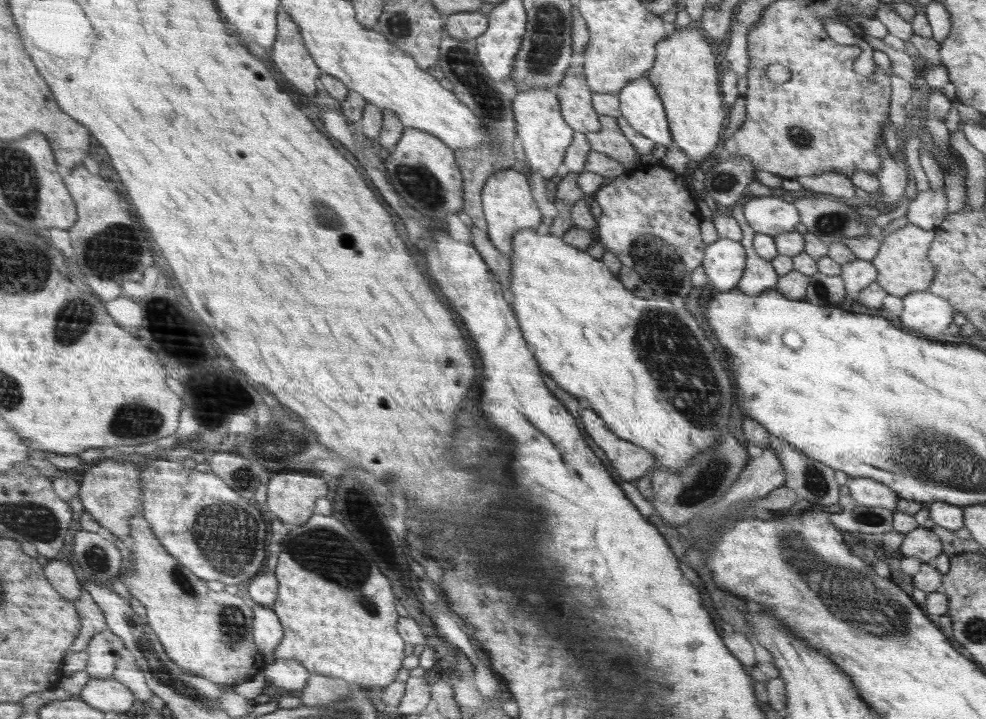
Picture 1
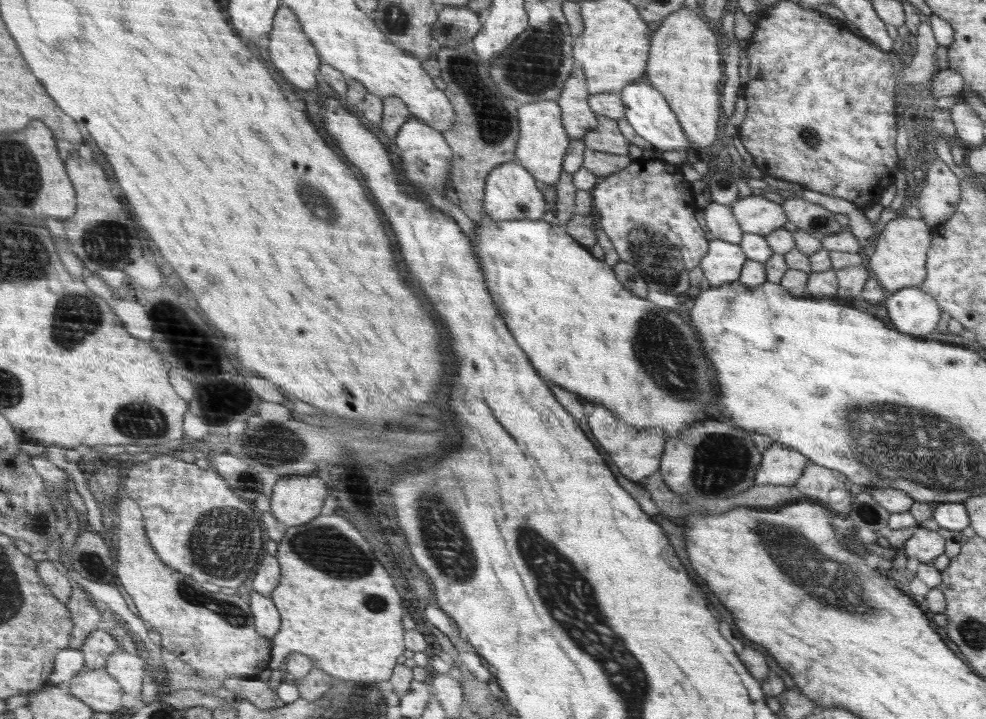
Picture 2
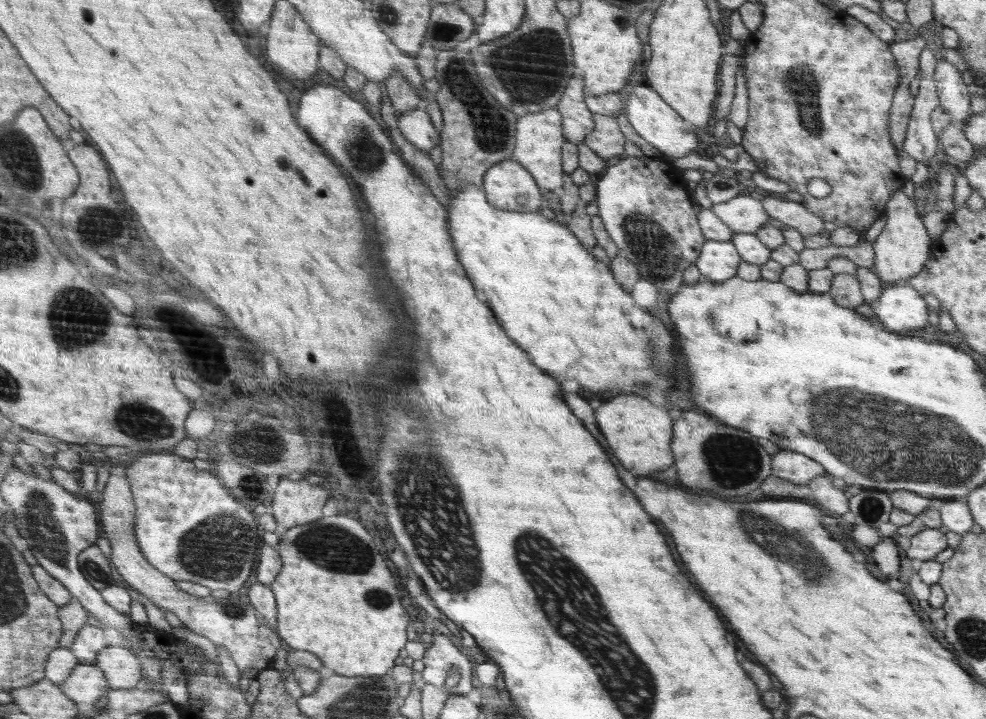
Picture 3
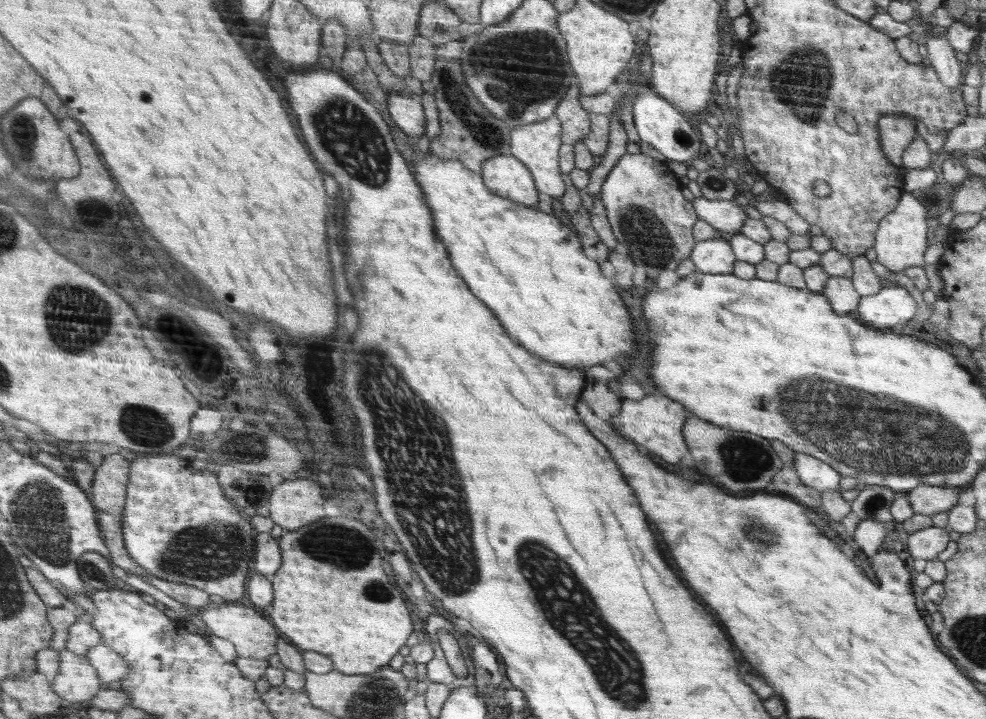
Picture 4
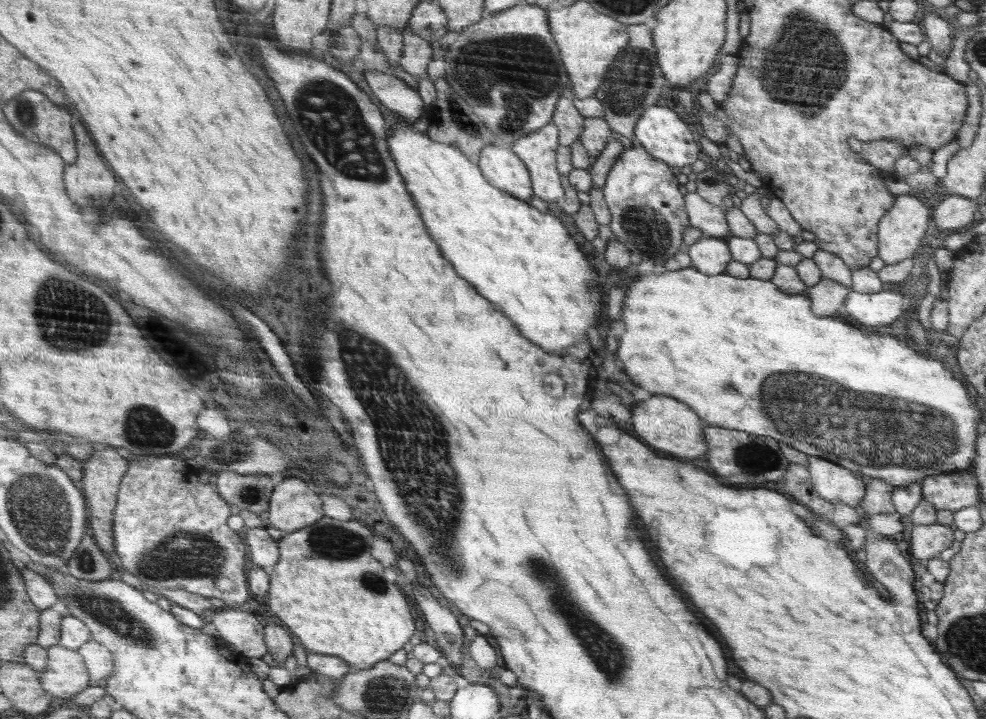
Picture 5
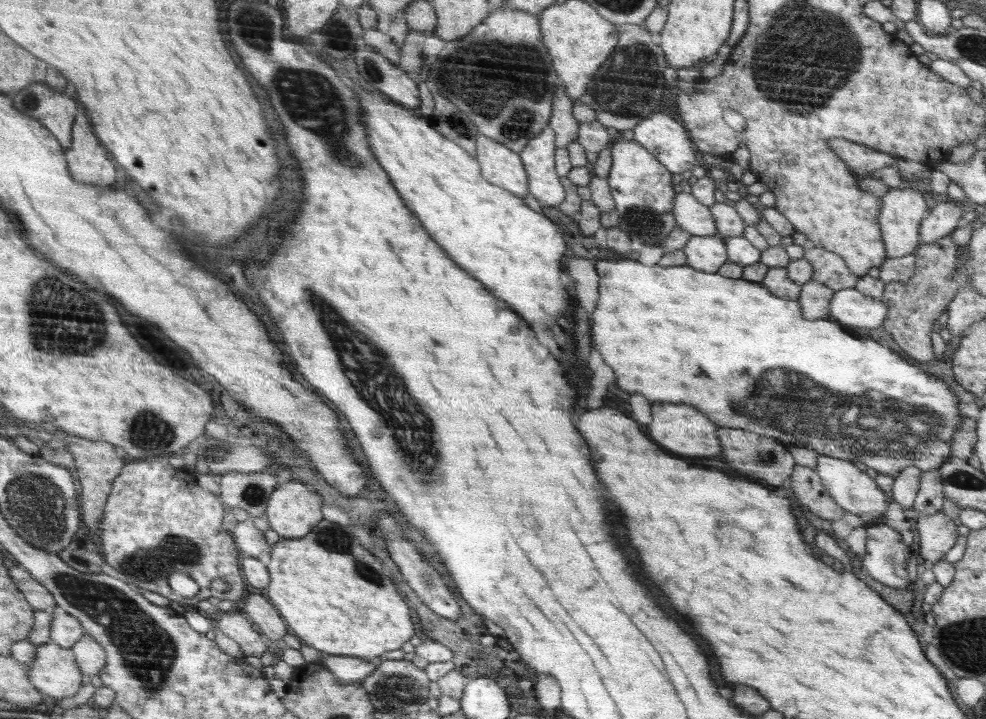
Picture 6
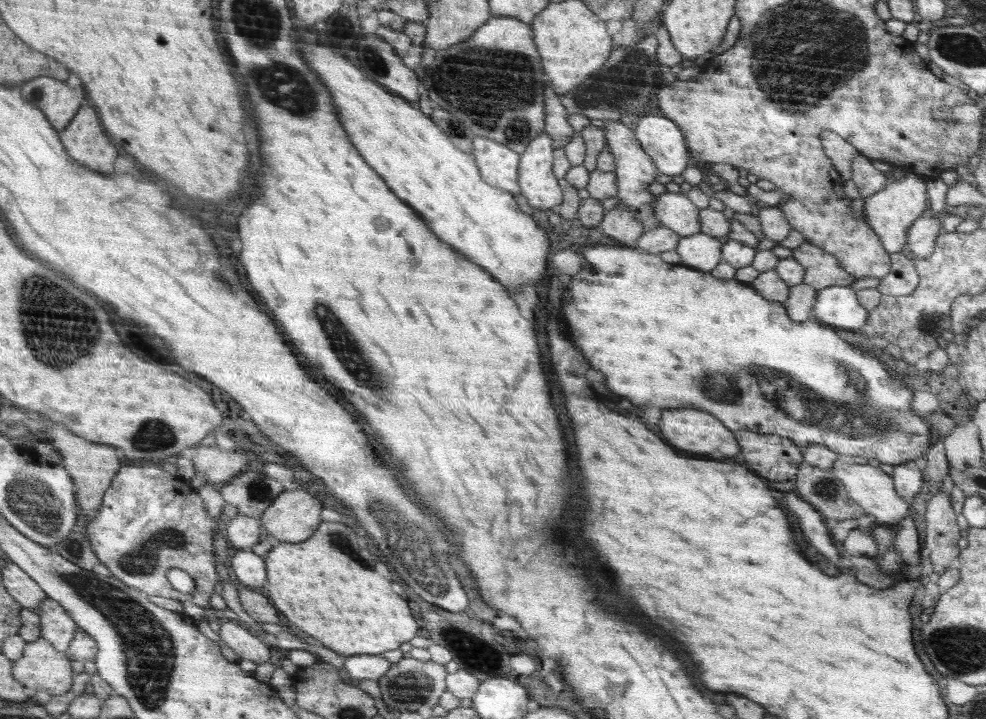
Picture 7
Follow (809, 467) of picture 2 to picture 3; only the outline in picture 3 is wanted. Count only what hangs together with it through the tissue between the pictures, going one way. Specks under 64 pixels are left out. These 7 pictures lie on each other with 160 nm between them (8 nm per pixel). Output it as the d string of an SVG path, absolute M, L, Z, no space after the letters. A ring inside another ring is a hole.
M830 474L813 478L806 486L813 491L816 502L830 514L834 512L837 517L849 511L849 495L846 491L836 489L832 485L834 477Z

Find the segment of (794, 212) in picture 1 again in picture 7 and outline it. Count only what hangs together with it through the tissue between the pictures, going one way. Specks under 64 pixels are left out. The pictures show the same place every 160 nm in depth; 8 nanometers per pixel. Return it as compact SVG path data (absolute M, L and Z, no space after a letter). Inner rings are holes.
M660 190L655 209L660 226L673 230L681 237L702 232L701 208L683 193L673 194Z

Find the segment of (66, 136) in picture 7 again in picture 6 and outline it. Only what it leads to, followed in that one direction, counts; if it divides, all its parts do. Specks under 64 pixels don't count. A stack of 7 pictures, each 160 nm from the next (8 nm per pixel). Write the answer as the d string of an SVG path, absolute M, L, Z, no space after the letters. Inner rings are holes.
M80 110L74 128L74 146L66 149L73 175L82 182L98 187L112 187L118 180L118 168L110 160L107 147L96 136L91 118Z

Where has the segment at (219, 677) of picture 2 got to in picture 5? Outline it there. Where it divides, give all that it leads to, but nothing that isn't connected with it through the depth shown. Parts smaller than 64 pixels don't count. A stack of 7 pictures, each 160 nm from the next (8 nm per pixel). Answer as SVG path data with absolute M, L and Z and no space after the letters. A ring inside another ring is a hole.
M116 448L93 451L91 457L85 463L85 477L82 482L86 489L87 500L89 501L89 515L91 533L99 542L103 550L117 553L116 541L116 510L120 501L122 481L125 480L126 472L130 468L130 462L120 456ZM222 608L210 620L220 633L220 640L233 645L236 652L252 658L262 659L269 652L264 638L264 626L248 612L234 608Z

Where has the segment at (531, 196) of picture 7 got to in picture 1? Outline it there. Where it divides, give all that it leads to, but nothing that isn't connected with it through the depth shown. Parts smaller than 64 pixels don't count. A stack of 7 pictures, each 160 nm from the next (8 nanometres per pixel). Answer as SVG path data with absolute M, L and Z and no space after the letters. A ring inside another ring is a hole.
M531 88L518 92L512 103L516 116L518 138L522 140L526 160L532 172L542 174L545 179L556 175L556 170L565 161L565 154L573 143L576 132L569 126L561 114L560 99L555 89Z

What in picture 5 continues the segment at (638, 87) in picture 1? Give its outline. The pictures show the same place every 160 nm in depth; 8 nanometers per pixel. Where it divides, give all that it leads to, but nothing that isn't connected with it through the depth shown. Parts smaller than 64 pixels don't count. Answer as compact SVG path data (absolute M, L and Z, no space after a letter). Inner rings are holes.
M657 103L645 110L640 120L637 121L636 137L640 147L644 147L654 158L661 159L670 166L678 166L678 168L688 166L692 162L695 163L700 154L700 148L694 140L694 134L688 130L688 126L678 118L676 112L672 112L670 108L662 104Z

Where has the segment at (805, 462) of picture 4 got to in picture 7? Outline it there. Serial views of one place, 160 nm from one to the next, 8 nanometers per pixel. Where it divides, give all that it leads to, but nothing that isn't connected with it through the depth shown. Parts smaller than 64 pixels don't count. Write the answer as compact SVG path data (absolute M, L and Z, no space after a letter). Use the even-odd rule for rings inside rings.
M841 459L833 464L832 472L842 481L849 497L857 502L867 514L876 516L878 522L900 522L904 517L910 515L911 502L897 493L896 487L893 485L893 478L879 467Z

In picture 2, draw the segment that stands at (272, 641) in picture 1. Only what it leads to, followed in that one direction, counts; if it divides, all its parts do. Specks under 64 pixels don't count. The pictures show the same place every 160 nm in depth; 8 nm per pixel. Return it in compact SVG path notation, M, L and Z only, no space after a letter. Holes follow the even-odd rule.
M252 591L249 601L250 607L253 608L257 634L271 640L280 628L280 616L278 616L278 610L276 610L273 600L269 596Z

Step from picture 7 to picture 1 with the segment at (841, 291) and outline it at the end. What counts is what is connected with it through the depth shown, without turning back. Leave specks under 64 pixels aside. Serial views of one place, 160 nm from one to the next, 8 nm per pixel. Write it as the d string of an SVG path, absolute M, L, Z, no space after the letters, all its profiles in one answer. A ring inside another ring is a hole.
M926 291L910 293L903 300L900 322L908 332L922 336L938 336L954 318L953 305L948 299Z

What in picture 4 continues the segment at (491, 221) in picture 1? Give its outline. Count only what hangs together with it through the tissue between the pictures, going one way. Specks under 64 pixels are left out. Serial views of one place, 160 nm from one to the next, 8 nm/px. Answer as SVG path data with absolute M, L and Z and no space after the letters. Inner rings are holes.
M511 154L486 161L482 166L481 177L489 190L500 198L532 207L538 202L538 194L535 179L530 176L528 169Z

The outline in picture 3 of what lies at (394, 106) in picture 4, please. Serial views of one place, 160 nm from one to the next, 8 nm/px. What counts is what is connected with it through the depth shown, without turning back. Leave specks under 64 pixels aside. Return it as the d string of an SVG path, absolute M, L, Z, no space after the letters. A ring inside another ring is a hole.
M422 107L408 112L402 111L402 114L397 116L397 128L412 146L418 147L426 154L430 154L430 148L440 142L428 114L422 112Z

